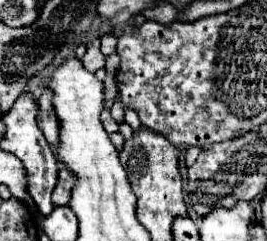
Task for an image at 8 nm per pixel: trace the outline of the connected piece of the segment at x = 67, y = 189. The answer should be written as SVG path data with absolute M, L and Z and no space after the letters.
M60 168L58 172L58 184L52 192L52 204L54 206L66 206L68 200L70 200L70 192L72 192L72 184L74 184L74 178L70 176L70 172L66 168Z

